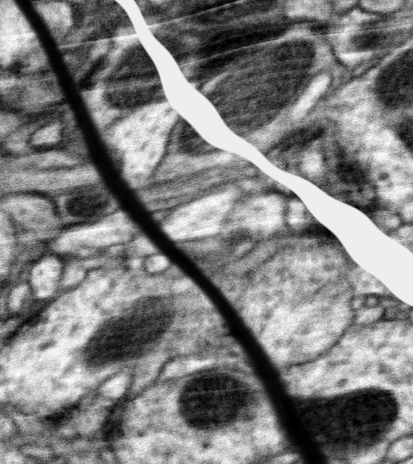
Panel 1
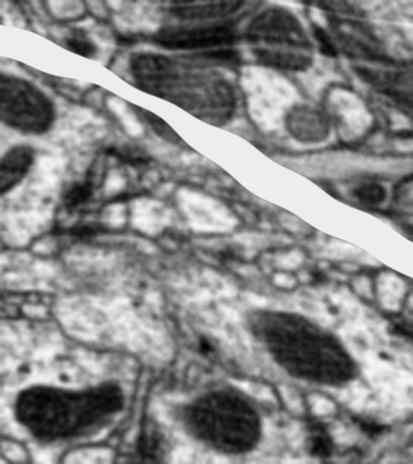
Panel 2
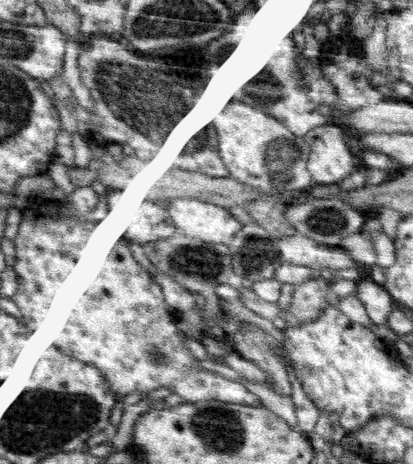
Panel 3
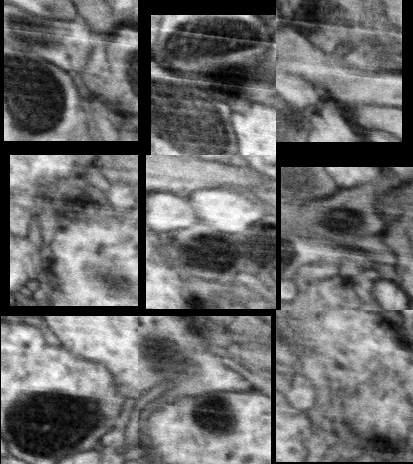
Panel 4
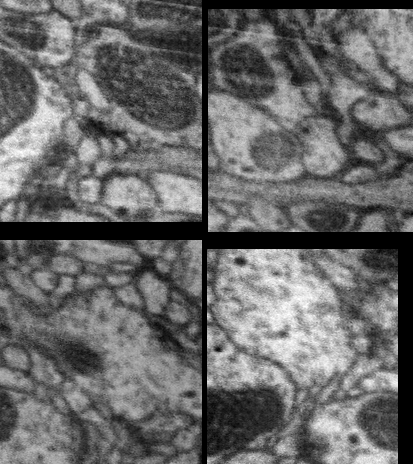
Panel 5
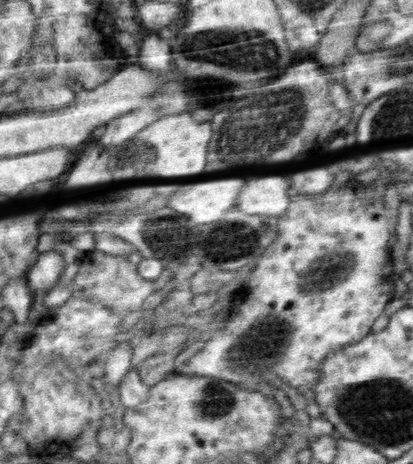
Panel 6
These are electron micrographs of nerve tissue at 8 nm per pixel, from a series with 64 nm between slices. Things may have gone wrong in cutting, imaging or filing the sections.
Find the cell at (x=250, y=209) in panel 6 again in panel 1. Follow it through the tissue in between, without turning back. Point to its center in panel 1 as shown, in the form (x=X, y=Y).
(x=264, y=215)

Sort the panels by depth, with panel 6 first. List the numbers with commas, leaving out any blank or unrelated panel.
6, 4, 3, 5, 1, 2

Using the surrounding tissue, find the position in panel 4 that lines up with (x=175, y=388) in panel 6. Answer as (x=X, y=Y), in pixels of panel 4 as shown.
(x=252, y=403)

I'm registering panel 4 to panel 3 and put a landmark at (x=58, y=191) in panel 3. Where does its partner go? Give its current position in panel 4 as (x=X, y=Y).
(x=96, y=193)

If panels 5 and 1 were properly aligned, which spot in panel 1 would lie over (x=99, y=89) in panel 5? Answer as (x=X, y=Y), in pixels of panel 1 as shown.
(x=308, y=89)

